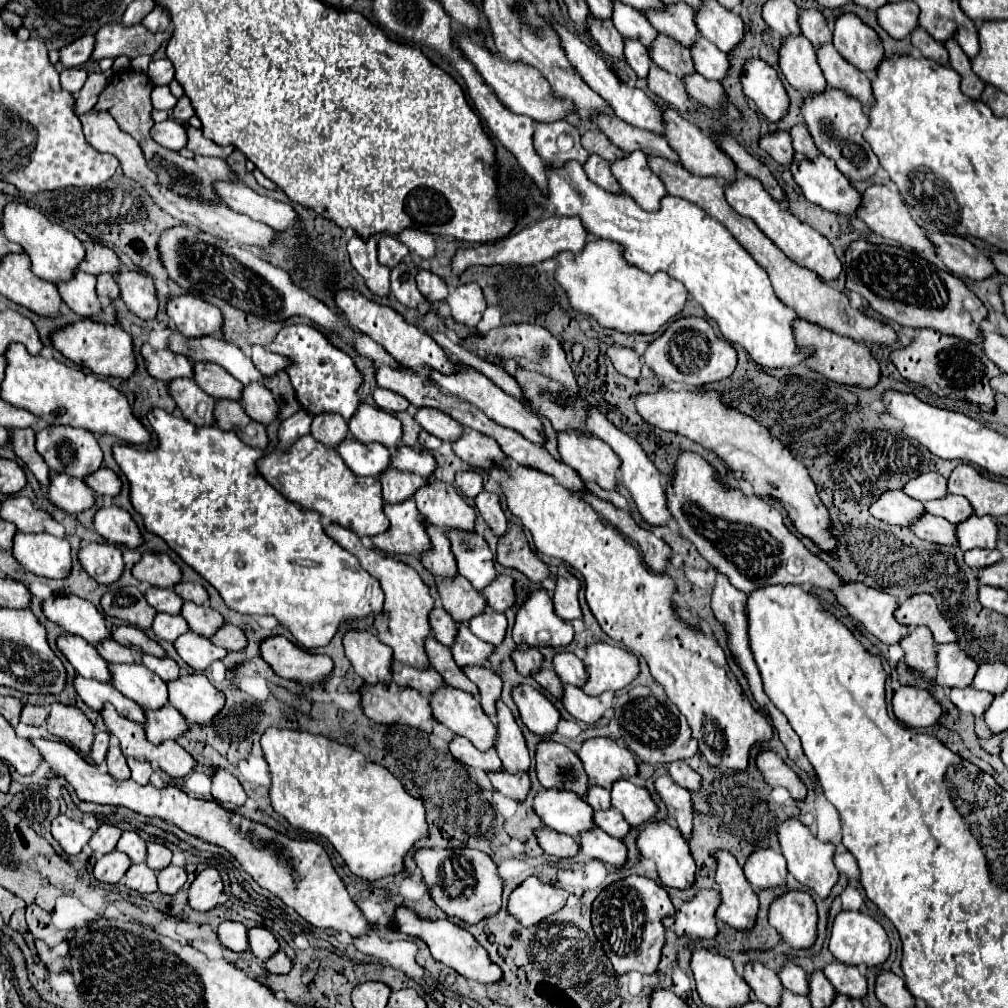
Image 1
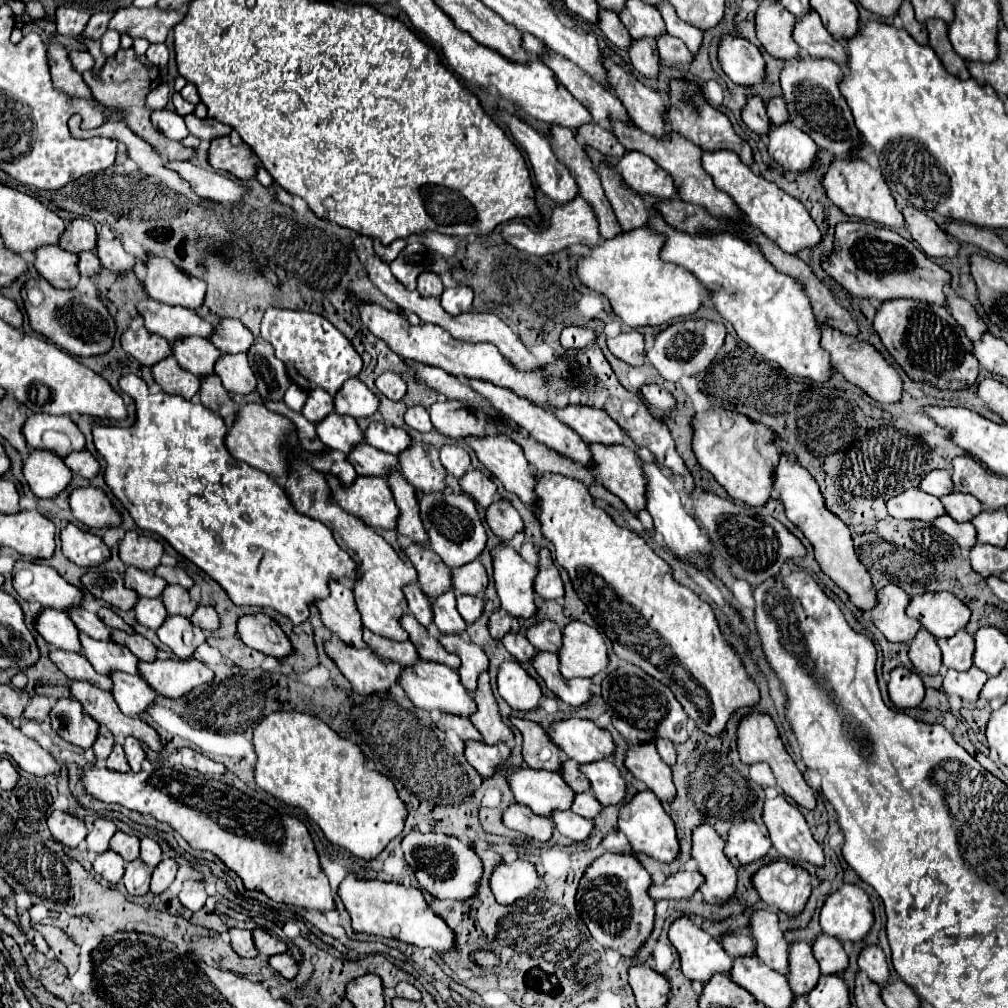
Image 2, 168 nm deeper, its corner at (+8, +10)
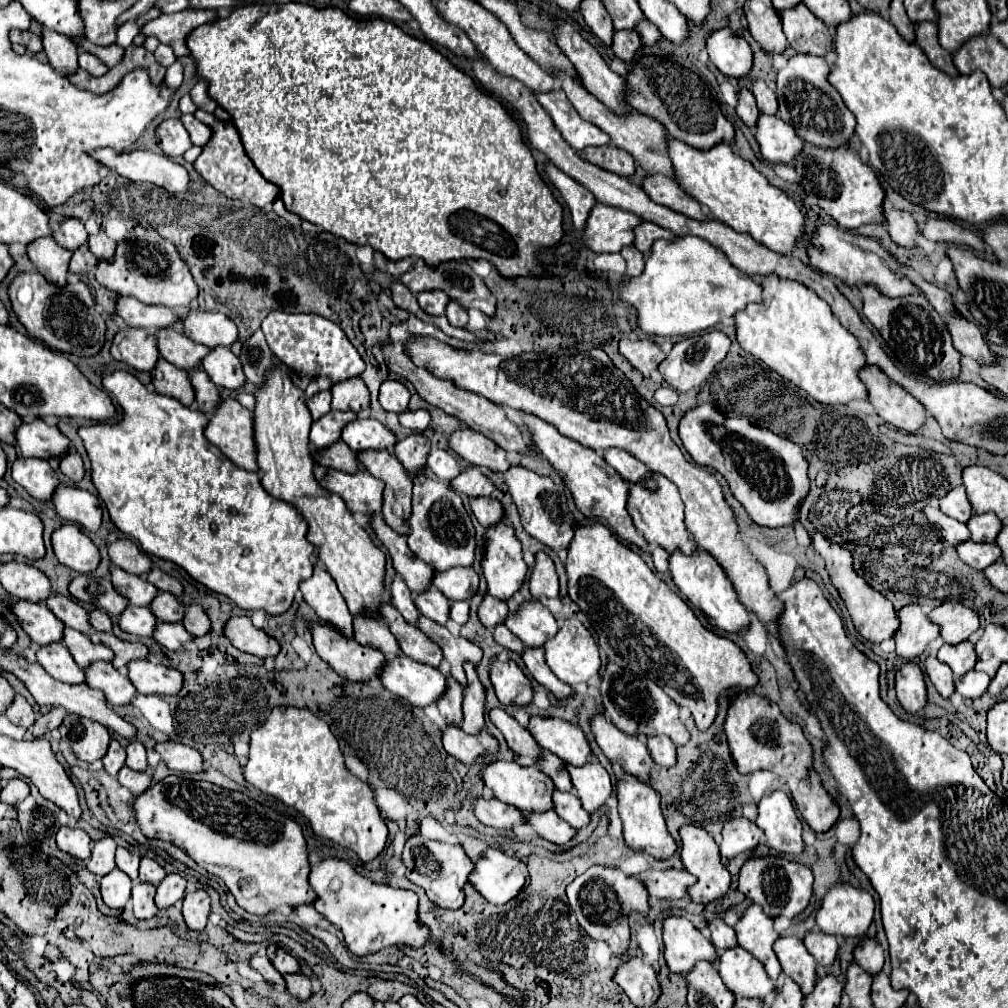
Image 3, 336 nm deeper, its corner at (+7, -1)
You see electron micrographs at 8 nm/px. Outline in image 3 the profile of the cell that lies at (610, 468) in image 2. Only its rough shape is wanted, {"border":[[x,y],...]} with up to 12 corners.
{"border":[[629,483],[637,531],[667,551],[695,551],[677,487]]}

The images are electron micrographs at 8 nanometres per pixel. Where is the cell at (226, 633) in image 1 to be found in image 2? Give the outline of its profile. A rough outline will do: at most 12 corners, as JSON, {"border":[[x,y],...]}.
{"border":[[198,606],[190,622],[204,632],[220,626],[218,612],[212,606]]}

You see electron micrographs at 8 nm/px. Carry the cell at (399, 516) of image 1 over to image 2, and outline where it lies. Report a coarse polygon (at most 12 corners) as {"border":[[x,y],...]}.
{"border":[[356,476],[348,492],[326,478],[334,500],[372,528],[396,528],[386,480]]}

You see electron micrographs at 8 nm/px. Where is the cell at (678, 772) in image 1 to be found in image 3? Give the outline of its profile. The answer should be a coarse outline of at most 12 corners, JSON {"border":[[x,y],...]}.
{"border":[[649,737],[647,747],[661,767],[677,763],[669,737]]}

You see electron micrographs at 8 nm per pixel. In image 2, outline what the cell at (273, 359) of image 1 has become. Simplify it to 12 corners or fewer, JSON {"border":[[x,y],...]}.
{"border":[[220,318],[210,340],[220,352],[246,352],[254,338],[240,320]]}

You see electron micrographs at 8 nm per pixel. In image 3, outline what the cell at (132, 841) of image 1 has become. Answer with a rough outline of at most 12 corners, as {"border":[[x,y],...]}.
{"border":[[117,847],[115,865],[137,881],[139,855]]}

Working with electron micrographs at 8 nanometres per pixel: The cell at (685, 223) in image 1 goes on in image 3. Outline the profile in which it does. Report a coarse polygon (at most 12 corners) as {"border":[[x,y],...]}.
{"border":[[757,275],[737,343],[835,405],[867,399],[865,355],[799,281]]}

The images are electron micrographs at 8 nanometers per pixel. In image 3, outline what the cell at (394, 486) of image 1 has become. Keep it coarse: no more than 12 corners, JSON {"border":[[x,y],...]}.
{"border":[[345,441],[319,451],[315,461],[341,473],[361,469],[359,455]]}

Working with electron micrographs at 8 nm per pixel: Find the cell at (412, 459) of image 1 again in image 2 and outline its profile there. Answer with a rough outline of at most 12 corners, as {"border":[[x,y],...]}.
{"border":[[370,422],[364,442],[400,454],[412,444],[402,428]]}

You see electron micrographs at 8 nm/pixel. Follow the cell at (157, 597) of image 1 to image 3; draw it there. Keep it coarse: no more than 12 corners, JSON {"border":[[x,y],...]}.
{"border":[[111,567],[113,587],[131,605],[147,607],[159,593],[147,579]]}

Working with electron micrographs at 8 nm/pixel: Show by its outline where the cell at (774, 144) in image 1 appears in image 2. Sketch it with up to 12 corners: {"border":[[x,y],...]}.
{"border":[[748,96],[742,120],[756,134],[768,132],[770,118],[760,96]]}

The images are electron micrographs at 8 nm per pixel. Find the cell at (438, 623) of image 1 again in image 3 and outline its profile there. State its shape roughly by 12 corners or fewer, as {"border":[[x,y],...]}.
{"border":[[405,581],[391,583],[391,603],[407,623],[417,625],[419,611]]}

